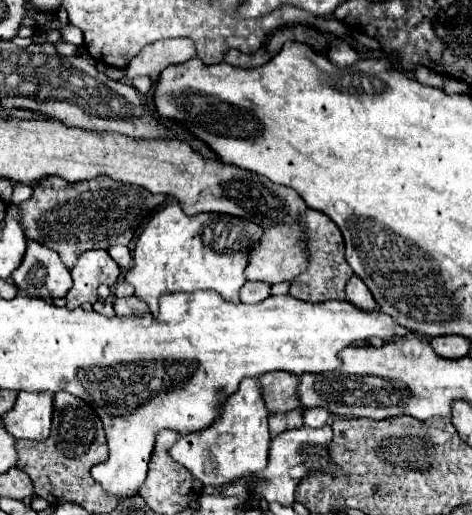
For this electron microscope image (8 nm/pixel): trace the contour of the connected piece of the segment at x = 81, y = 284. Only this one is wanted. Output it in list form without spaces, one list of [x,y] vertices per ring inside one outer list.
[[[93,249],[85,251],[79,257],[71,275],[73,287],[67,293],[67,307],[77,309],[83,303],[97,301],[97,287],[101,283],[115,285],[121,277],[121,269],[117,267],[117,263],[113,263],[111,255],[105,249]]]

